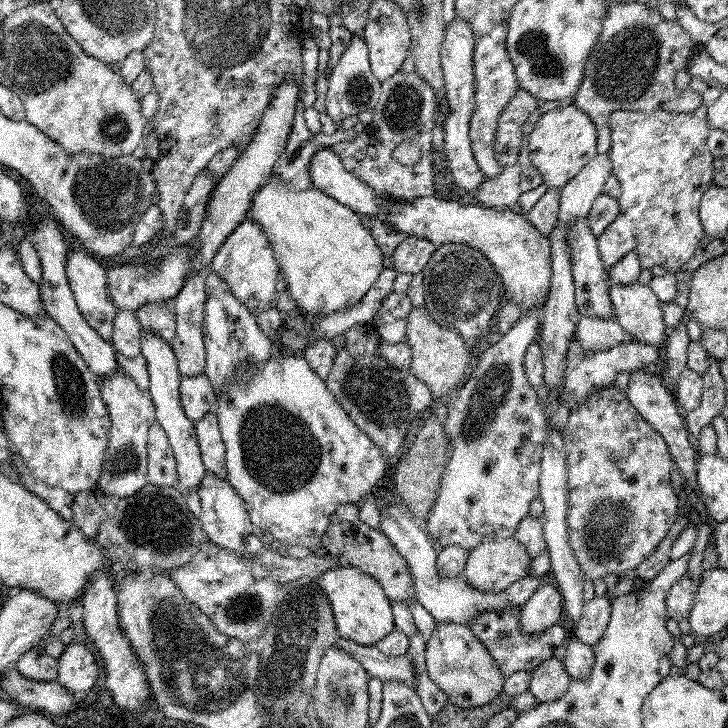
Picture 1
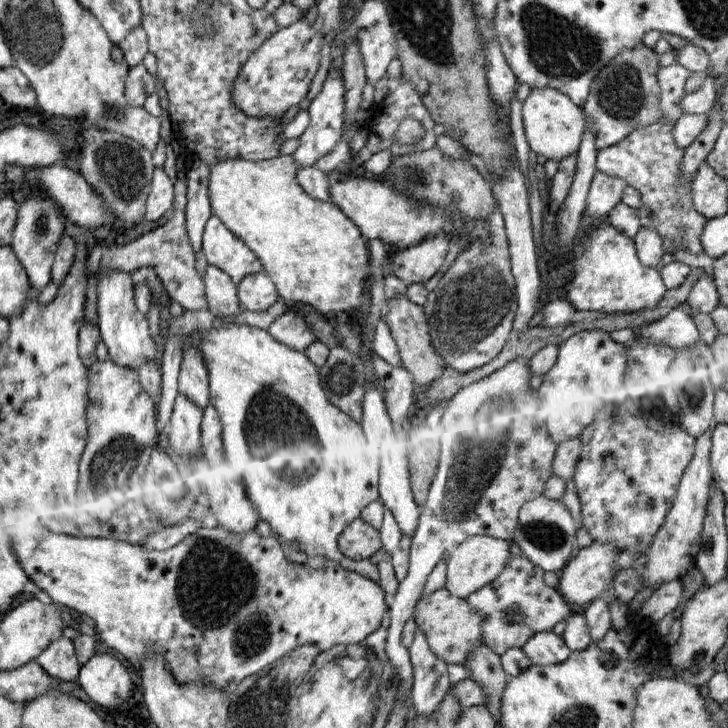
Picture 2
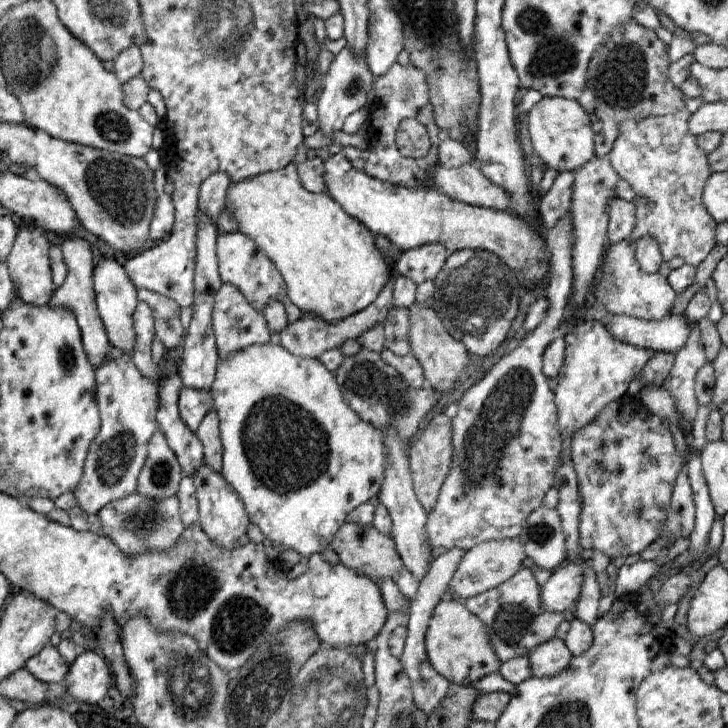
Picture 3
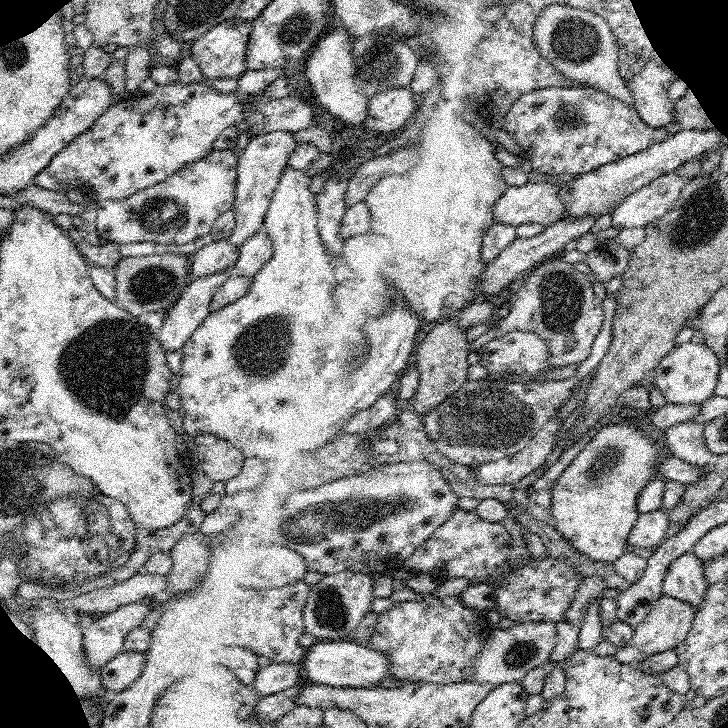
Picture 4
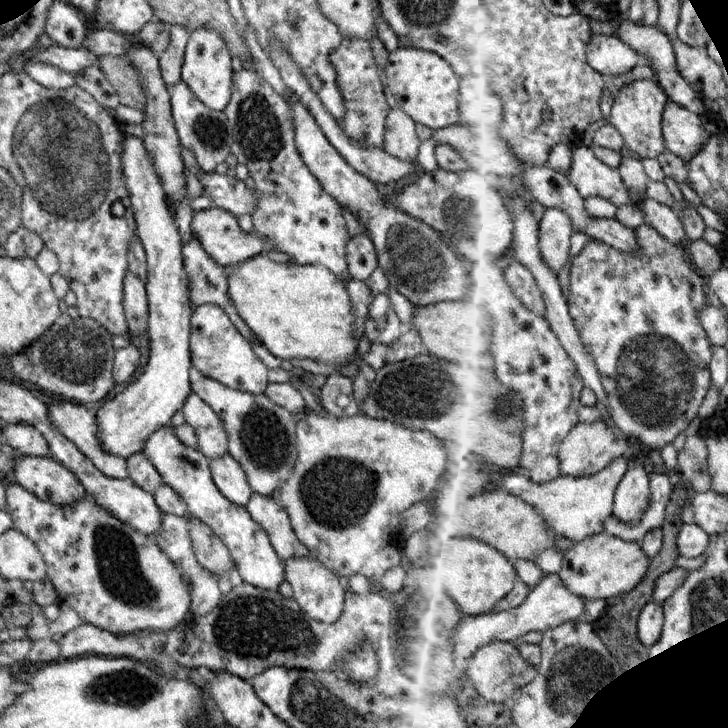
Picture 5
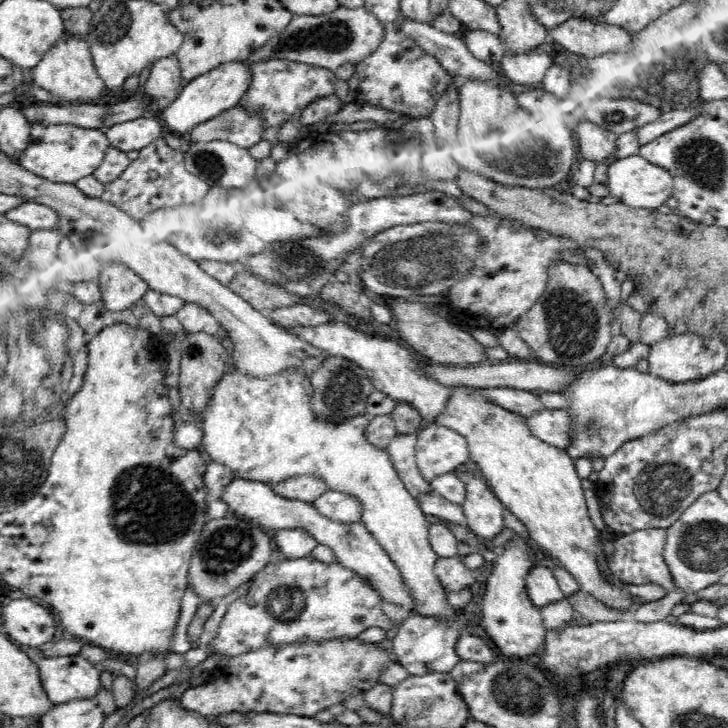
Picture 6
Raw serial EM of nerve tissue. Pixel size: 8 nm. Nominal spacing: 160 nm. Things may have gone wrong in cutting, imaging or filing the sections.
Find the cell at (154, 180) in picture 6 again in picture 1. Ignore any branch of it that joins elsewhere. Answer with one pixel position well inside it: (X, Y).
(502, 634)

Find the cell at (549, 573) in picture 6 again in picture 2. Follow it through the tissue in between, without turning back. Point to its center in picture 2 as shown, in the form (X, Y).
(160, 198)

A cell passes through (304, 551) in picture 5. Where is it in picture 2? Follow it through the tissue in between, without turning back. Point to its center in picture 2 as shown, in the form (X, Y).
(213, 445)

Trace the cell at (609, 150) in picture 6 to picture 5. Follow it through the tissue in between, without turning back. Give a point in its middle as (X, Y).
(537, 59)

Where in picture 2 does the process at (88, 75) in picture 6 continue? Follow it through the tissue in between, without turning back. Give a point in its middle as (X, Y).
(669, 711)

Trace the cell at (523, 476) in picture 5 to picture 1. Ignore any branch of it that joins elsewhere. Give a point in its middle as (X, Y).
(453, 601)

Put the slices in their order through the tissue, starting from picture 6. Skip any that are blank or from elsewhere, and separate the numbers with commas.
6, 4, 2, 3, 1, 5

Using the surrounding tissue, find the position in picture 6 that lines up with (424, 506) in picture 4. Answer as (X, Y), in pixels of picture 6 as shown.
(320, 211)

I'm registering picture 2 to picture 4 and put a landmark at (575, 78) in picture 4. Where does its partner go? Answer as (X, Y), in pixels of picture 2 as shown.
(242, 42)

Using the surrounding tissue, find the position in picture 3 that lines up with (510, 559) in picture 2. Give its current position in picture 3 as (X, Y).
(514, 561)

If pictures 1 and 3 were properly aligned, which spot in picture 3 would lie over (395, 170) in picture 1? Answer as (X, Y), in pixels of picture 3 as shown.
(394, 169)

